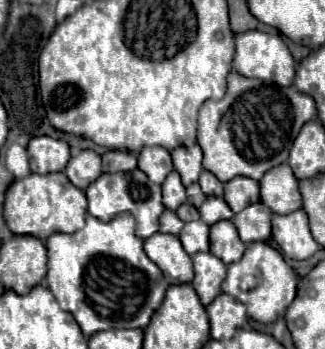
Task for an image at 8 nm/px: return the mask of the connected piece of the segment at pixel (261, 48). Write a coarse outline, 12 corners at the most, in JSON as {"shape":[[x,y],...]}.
{"shape":[[236,35],[234,71],[288,87],[296,63],[278,35]]}

